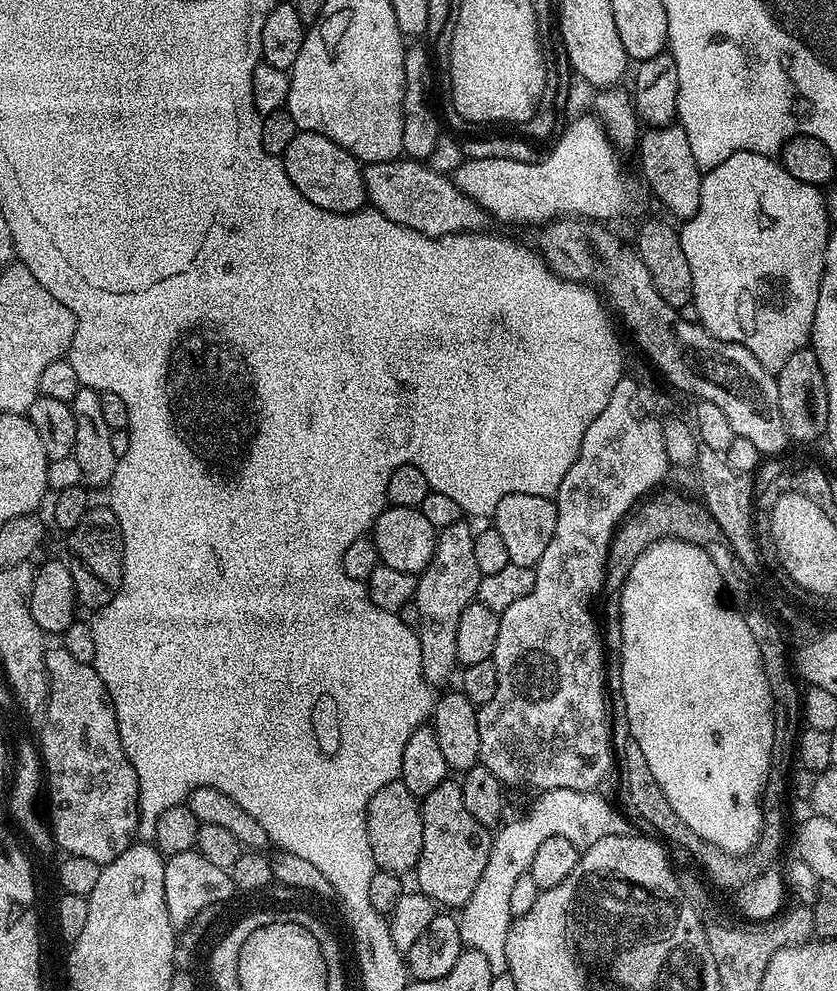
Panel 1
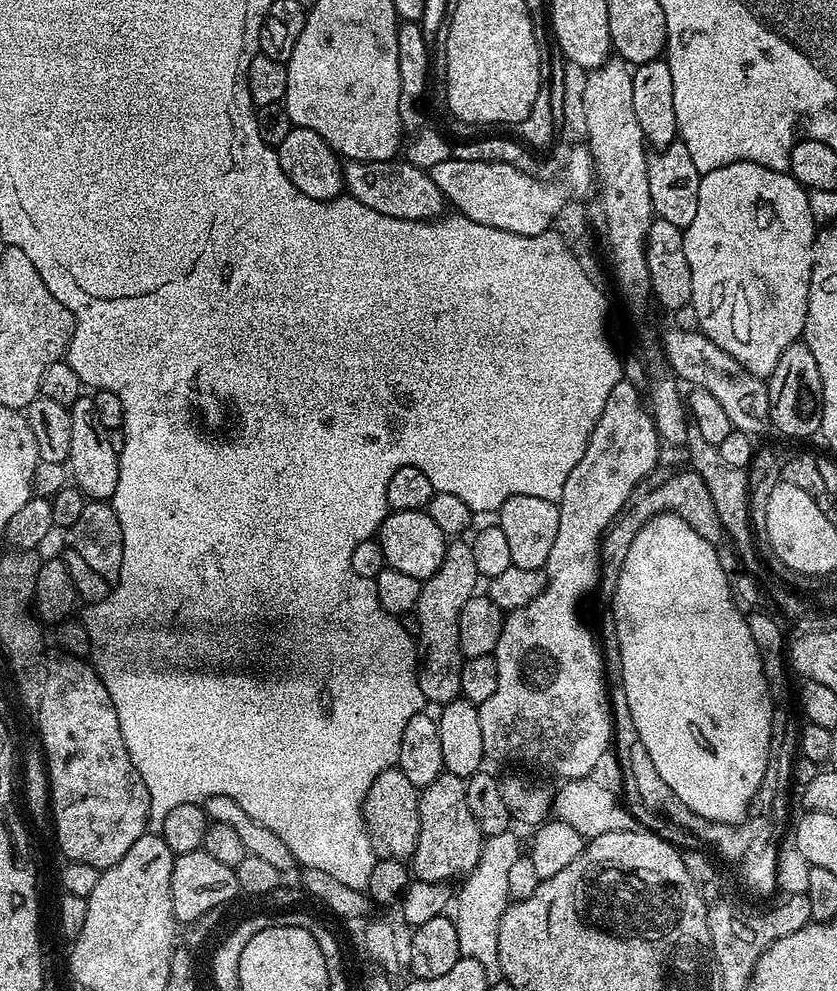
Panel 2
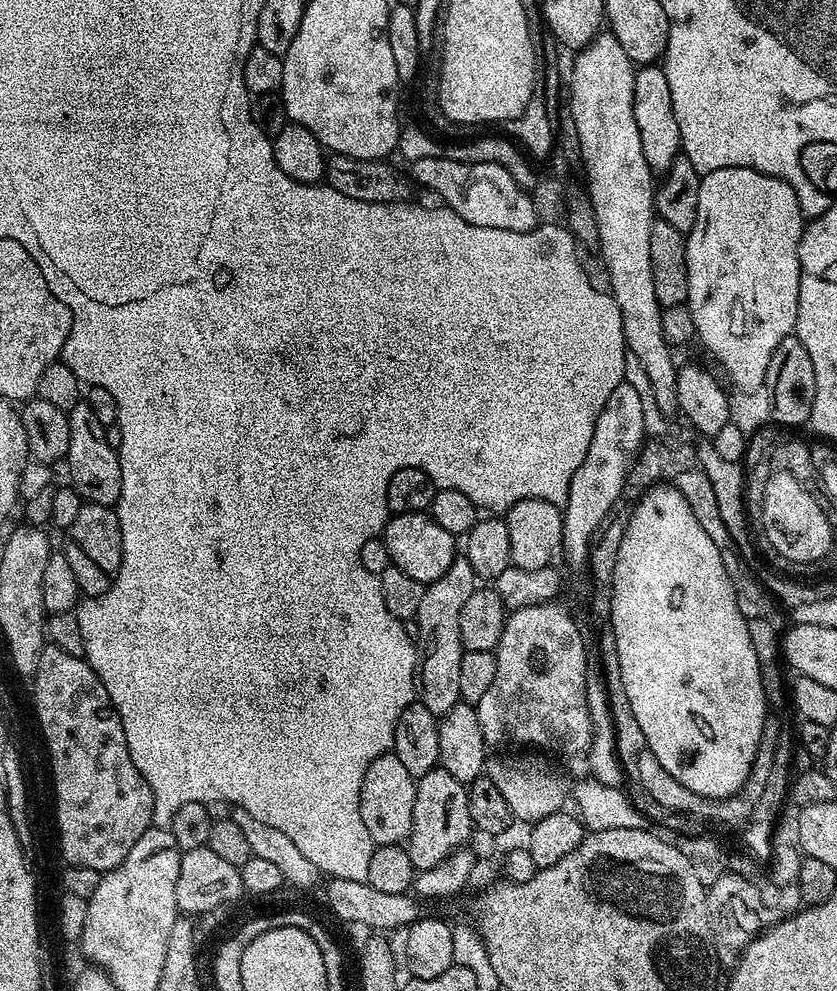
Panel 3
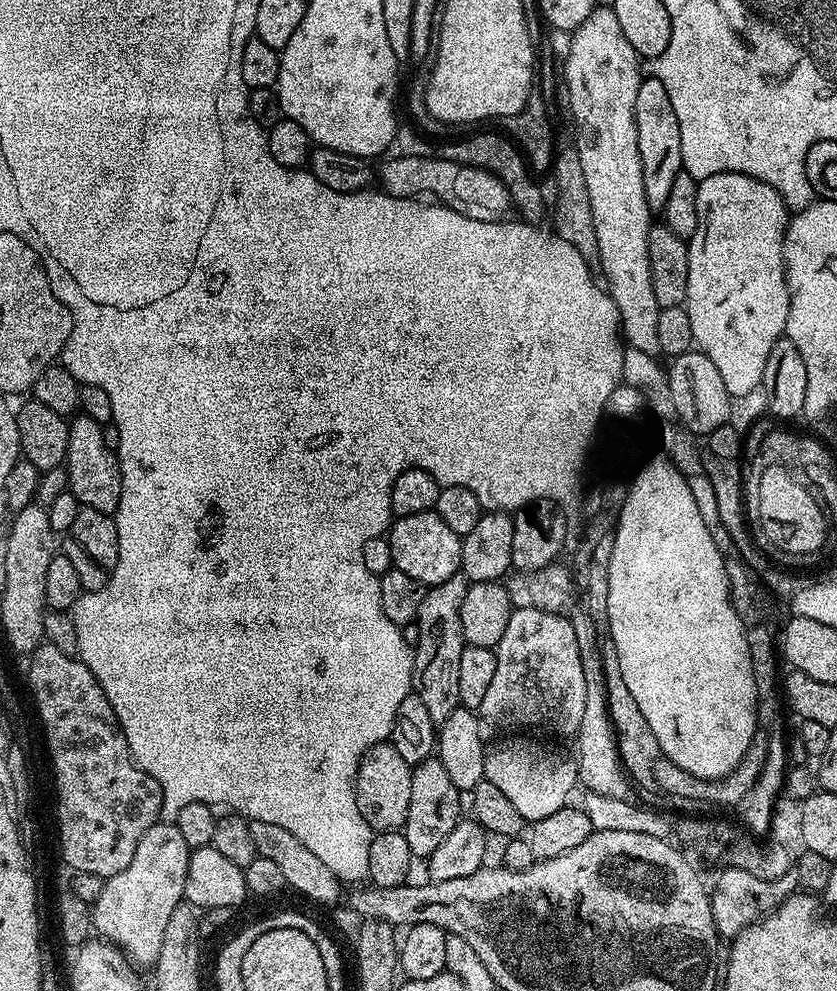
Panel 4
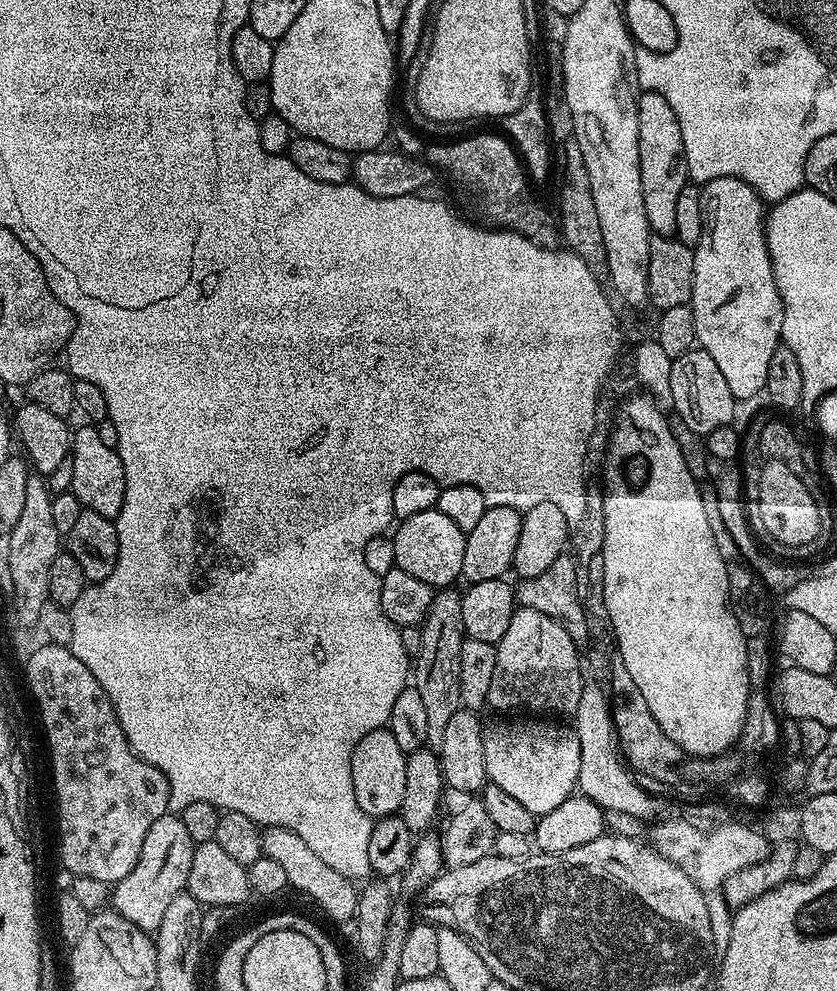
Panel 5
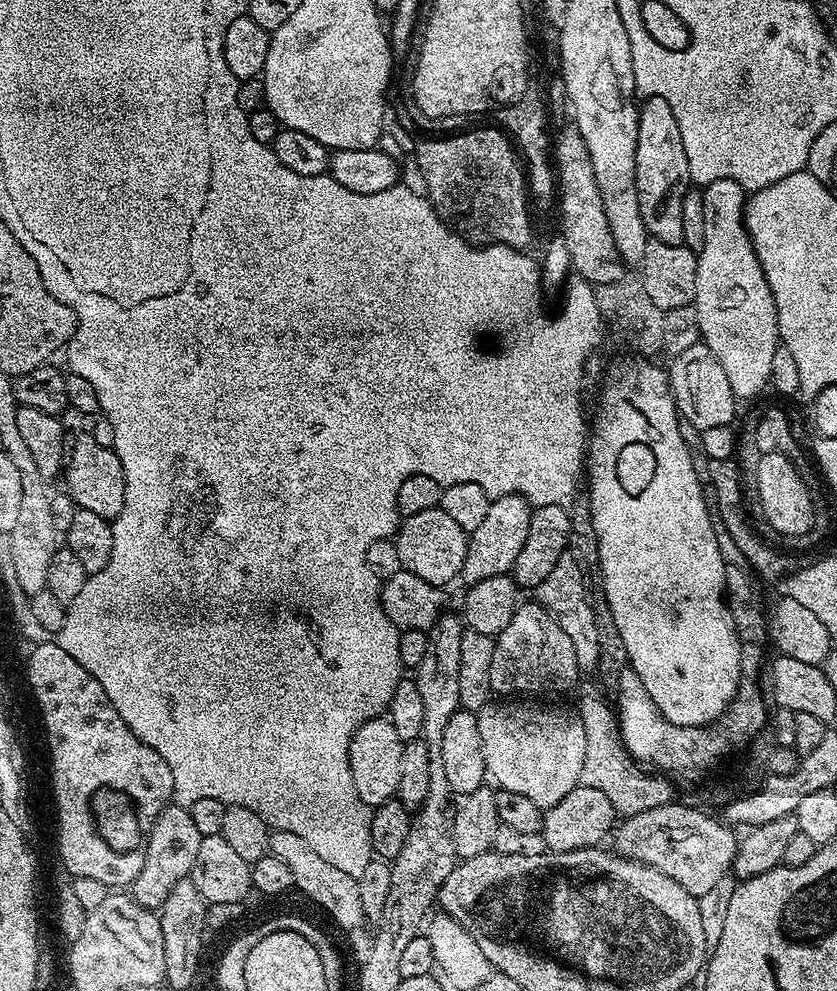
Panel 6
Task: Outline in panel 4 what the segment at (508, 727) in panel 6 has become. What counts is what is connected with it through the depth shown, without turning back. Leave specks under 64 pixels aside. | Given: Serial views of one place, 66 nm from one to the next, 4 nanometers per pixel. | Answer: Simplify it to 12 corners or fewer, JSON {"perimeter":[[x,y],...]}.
{"perimeter":[[516,734],[487,749],[484,779],[525,822],[550,818],[578,768]]}

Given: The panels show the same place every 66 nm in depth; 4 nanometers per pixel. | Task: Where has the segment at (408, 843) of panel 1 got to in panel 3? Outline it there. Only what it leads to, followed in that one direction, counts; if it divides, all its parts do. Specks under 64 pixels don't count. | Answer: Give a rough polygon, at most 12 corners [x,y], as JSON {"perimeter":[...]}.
{"perimeter":[[395,751],[362,778],[360,813],[373,845],[404,844],[416,781]]}

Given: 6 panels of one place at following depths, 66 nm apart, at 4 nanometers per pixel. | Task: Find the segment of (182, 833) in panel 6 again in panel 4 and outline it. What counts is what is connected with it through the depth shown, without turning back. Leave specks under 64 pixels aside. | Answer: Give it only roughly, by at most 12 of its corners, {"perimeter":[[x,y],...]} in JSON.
{"perimeter":[[174,822],[107,877],[92,927],[155,965],[184,900],[190,849]]}

